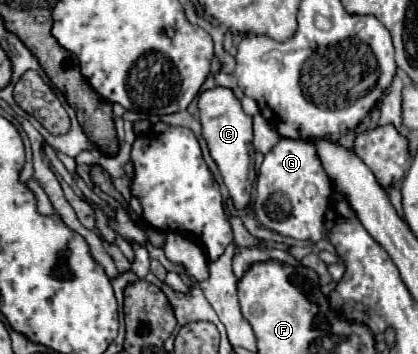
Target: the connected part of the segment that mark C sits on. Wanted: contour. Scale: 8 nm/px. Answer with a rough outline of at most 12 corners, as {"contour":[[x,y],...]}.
{"contour":[[226,86],[198,96],[202,136],[236,208],[257,176],[252,116]]}

